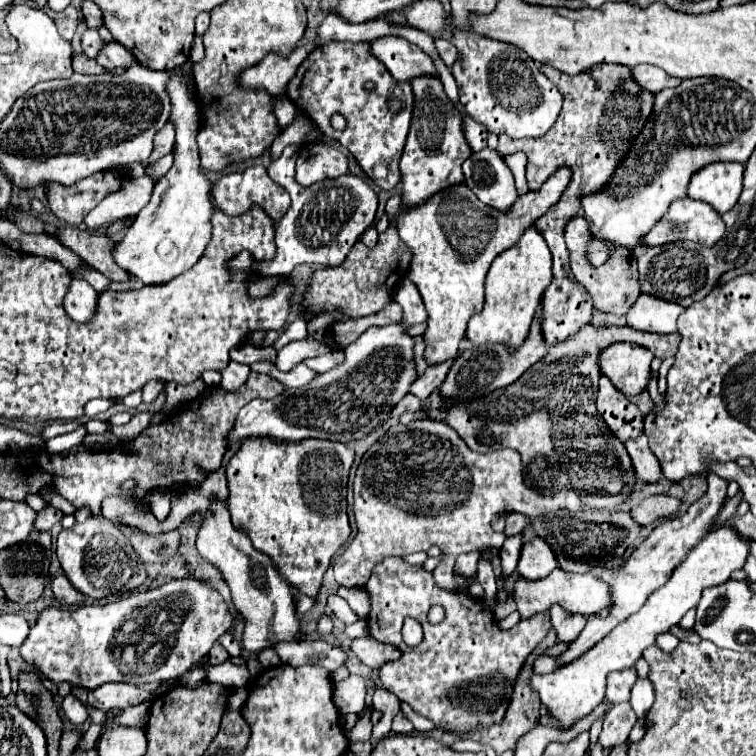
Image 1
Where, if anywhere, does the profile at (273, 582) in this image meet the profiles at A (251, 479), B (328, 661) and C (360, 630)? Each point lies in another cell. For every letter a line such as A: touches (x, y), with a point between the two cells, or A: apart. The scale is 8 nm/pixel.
A: touches (255, 547)
B: touches (289, 642)
C: apart

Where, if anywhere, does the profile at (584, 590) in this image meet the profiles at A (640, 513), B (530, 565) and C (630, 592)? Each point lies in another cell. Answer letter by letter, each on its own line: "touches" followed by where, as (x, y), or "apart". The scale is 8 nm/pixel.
A: apart
B: touches (540, 578)
C: touches (608, 589)

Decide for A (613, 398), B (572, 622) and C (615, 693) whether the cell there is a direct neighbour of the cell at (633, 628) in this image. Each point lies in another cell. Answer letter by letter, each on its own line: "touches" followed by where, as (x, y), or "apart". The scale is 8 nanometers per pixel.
A: apart
B: apart
C: touches (612, 672)

